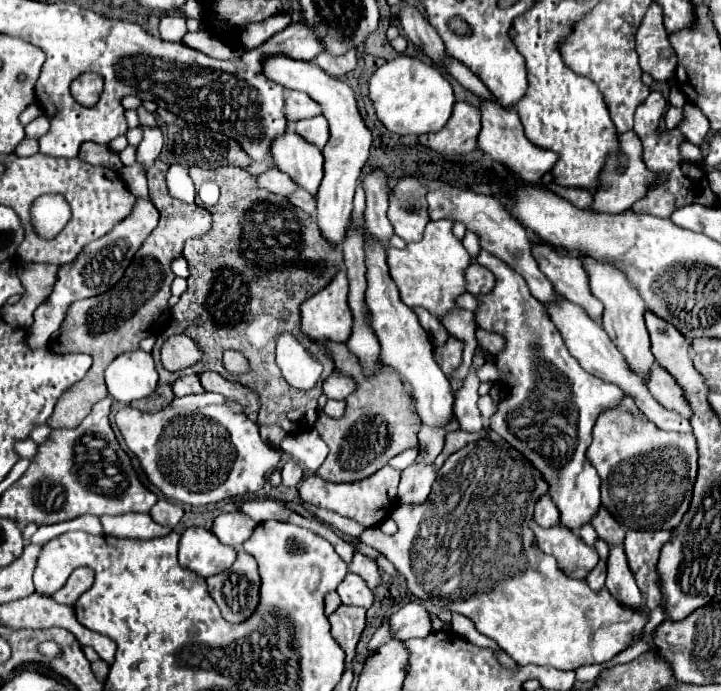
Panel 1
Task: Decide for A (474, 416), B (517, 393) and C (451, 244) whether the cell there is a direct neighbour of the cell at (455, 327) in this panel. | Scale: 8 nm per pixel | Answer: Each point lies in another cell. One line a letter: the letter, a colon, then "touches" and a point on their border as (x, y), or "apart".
A: touches (469, 369)
B: touches (475, 320)
C: touches (447, 312)

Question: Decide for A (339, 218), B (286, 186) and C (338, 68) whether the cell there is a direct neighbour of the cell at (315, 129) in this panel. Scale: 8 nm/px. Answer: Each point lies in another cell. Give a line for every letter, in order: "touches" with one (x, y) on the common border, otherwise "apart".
A: touches (328, 130)
B: apart
C: apart

